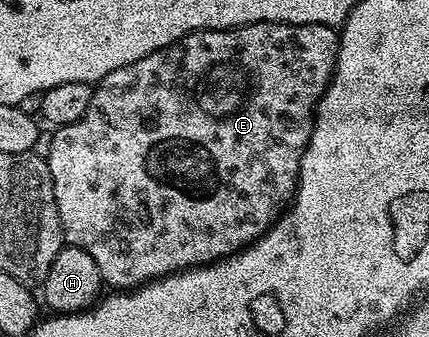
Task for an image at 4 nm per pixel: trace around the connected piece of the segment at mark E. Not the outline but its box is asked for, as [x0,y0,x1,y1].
[47,23,339,289]

